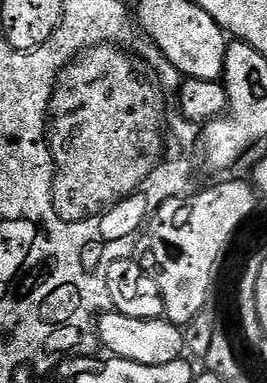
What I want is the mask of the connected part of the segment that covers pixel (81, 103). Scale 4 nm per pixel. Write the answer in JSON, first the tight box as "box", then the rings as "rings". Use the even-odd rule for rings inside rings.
{"box":[49,51,161,219],"rings":[[[93,51],[93,55],[85,55],[85,59],[77,59],[69,71],[65,71],[65,79],[61,79],[61,91],[57,91],[57,99],[53,99],[53,123],[49,123],[49,135],[53,135],[53,151],[57,151],[57,211],[65,215],[65,219],[81,219],[81,215],[93,215],[93,211],[101,211],[101,207],[109,207],[109,203],[117,203],[121,195],[129,195],[145,175],[149,175],[149,167],[157,163],[157,151],[161,151],[161,139],[157,139],[157,123],[161,123],[161,115],[157,115],[157,99],[153,99],[153,91],[133,75],[133,67],[129,67],[129,59],[121,59],[117,51]]]}

